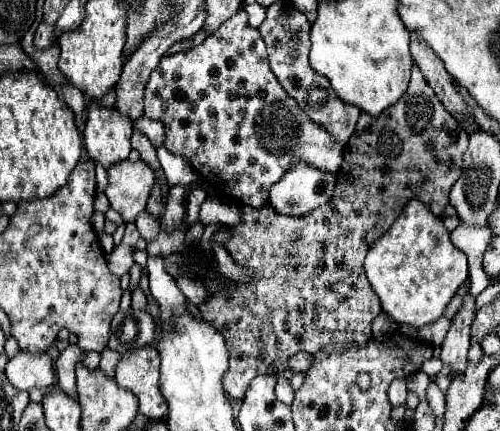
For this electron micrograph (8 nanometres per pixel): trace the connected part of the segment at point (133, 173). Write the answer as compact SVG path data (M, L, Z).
M125 160L107 168L107 180L105 196L109 198L111 208L117 210L125 222L135 220L135 216L147 206L155 182L153 170L143 160Z

